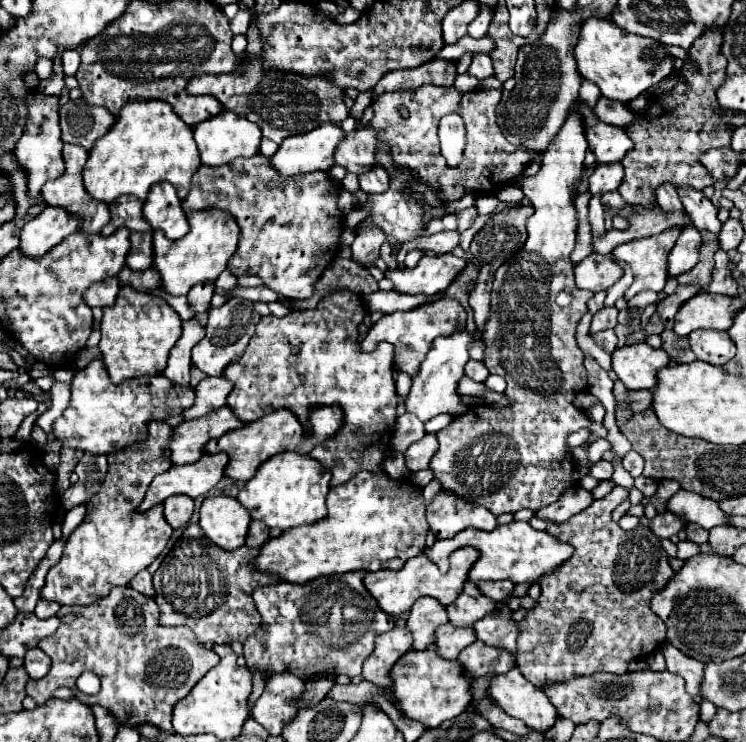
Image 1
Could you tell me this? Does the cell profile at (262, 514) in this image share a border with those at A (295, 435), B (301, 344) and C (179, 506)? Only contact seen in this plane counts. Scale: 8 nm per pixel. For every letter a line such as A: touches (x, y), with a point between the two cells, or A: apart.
A: touches (276, 454)
B: touches (324, 467)
C: apart

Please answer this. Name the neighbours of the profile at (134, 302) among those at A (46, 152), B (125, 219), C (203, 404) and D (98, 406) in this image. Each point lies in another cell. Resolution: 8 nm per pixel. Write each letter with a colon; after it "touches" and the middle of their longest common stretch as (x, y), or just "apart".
A: apart
B: apart
C: apart
D: touches (125, 379)

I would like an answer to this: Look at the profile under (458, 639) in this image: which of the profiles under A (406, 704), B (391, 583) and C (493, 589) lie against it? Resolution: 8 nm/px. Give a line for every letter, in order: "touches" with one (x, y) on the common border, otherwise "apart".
A: touches (442, 656)
B: apart
C: apart

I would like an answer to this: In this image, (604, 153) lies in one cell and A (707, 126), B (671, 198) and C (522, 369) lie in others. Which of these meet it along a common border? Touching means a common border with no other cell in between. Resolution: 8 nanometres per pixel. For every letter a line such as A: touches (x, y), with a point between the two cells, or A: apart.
A: touches (631, 140)
B: apart
C: touches (583, 126)

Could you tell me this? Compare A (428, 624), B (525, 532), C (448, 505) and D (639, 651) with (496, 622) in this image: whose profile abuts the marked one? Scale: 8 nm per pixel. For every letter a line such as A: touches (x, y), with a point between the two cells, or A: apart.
A: apart
B: apart
C: apart
D: touches (517, 637)

